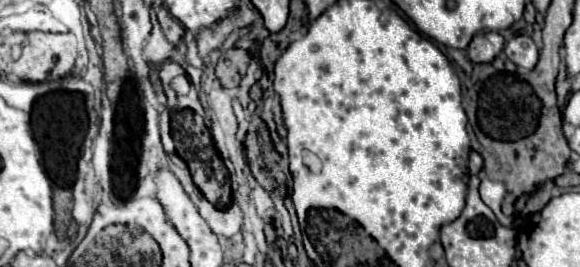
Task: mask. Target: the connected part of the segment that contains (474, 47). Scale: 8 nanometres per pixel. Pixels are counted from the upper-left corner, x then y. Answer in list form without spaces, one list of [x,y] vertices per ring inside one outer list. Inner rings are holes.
[[[482,32],[476,34],[468,46],[468,60],[474,64],[492,62],[500,50],[504,48],[504,38],[498,32]],[[492,36],[492,40],[490,40]]]

